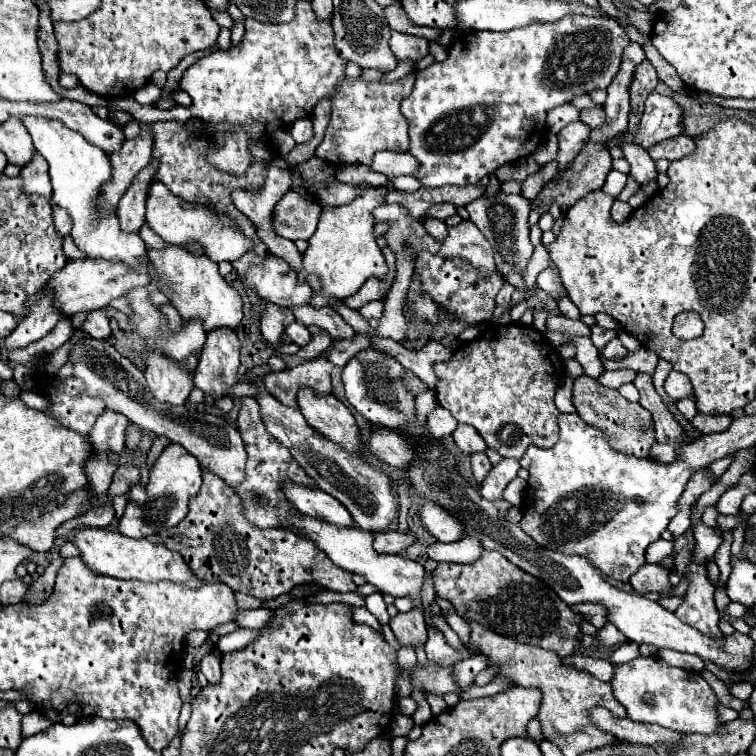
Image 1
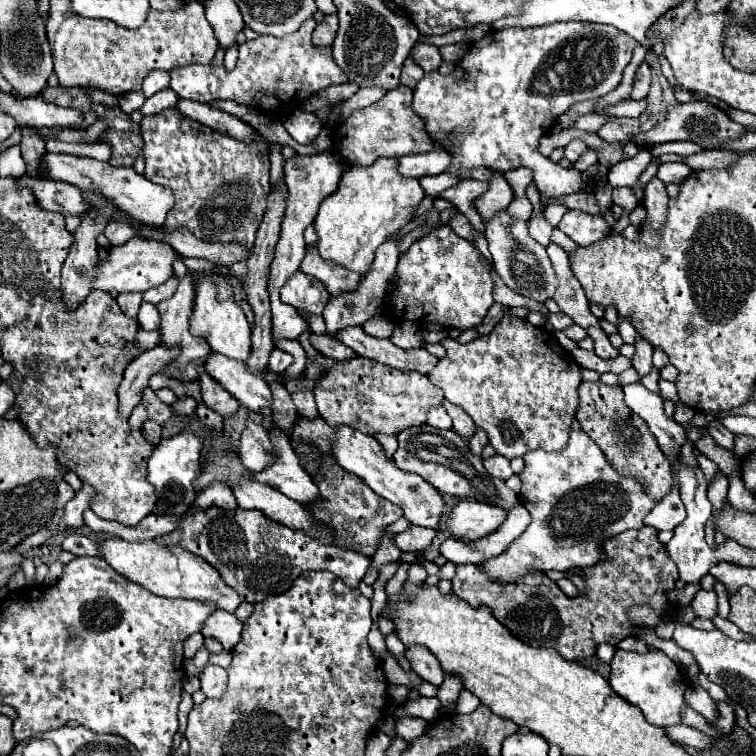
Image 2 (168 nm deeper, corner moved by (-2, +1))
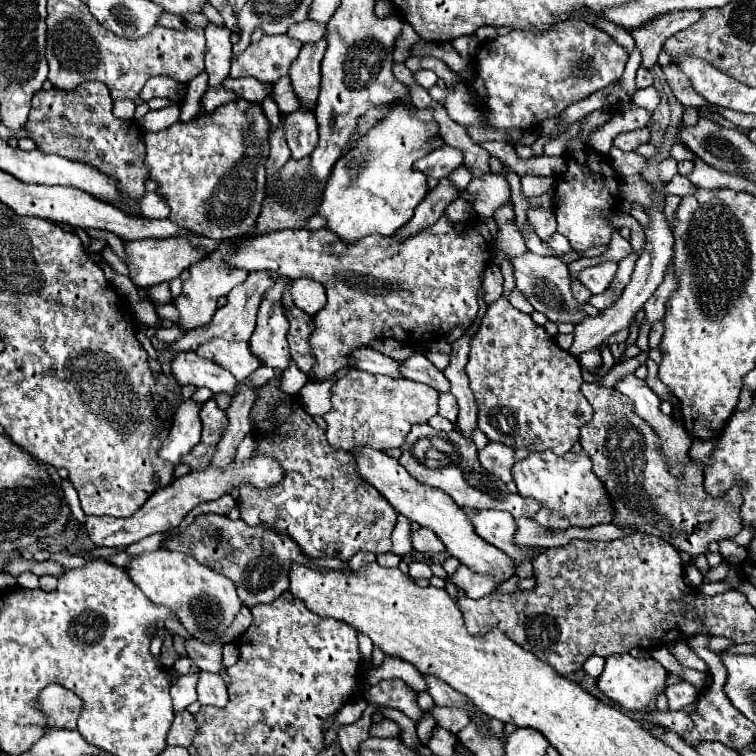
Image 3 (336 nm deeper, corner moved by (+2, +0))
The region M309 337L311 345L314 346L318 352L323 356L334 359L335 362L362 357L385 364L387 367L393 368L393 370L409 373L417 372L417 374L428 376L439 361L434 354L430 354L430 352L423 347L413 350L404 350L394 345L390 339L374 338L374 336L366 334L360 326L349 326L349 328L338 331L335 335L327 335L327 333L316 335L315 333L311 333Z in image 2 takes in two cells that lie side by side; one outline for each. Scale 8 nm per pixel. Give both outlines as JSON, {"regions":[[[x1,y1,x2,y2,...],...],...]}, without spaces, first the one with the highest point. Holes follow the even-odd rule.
{"regions":[[[360,326,344,328,335,333,335,337,352,348,358,357,375,360,401,372,417,372,428,376,439,361,423,347,404,350,394,345,390,339,374,338,366,334]],[[311,333,309,337,311,345,314,346,318,352,323,356,334,359,335,362,358,357,358,354,356,354,352,348,343,344,335,335,327,335,327,333,316,335,315,333]]]}

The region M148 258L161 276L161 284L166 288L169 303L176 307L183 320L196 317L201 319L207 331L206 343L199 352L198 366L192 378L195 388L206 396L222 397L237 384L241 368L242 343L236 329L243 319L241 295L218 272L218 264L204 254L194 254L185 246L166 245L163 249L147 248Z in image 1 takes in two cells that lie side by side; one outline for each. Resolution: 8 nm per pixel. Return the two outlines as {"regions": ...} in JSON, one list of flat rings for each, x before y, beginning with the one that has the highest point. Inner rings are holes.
{"regions":[[[166,245,163,249,147,248,147,254,161,276,161,284,166,288,169,303,176,307,183,320,193,317,201,319,204,330,207,332,219,327,236,330,240,326,240,321,243,319,241,295,220,276,218,264,211,261,208,256,194,254,188,251,185,246,180,245]],[[219,327,207,332,192,378,206,396,222,397,237,384,242,343,234,329]]]}

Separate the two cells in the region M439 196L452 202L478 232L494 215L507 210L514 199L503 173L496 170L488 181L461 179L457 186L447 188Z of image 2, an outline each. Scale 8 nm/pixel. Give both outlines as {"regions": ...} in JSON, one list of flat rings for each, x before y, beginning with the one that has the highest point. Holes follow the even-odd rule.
{"regions":[[[493,171,492,178,488,180,488,190,475,199,473,205,483,222,490,221,499,212,508,209,508,205,514,199,512,188,506,182,503,173]],[[461,179,457,186,447,188,439,196,444,200,448,200,448,202,452,202,456,206,456,210,466,216,474,229,482,232,485,222,482,221,482,217,476,211,473,202,478,199,478,196,482,196,486,190,488,190,488,181]]]}

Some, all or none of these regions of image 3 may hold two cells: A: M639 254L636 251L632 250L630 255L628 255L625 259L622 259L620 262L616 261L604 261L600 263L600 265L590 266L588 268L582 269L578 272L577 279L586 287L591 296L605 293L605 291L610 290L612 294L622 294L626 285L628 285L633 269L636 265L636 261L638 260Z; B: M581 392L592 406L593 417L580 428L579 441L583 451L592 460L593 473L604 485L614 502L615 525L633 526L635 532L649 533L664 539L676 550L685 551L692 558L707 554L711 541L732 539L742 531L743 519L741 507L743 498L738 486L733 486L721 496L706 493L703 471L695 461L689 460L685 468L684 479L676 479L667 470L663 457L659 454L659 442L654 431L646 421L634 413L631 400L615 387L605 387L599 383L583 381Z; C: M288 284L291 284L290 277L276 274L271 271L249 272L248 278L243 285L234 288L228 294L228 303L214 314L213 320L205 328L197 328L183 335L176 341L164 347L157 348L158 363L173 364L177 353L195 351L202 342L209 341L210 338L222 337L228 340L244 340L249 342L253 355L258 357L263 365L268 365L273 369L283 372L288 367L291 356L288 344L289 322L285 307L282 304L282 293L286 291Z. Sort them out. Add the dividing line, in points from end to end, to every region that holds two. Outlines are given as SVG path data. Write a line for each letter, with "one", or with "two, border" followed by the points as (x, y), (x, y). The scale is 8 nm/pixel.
A: two, border (618, 263), (613, 278), (608, 285), (609, 289)
B: one
C: two, border (279, 274), (263, 293), (256, 311), (255, 325), (253, 333), (248, 339), (249, 341)

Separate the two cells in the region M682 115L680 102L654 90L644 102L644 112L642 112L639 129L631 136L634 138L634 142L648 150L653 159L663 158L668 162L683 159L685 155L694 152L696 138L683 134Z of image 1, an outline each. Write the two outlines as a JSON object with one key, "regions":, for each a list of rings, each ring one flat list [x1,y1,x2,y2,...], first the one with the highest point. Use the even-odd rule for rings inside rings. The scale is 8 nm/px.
{"regions":[[[654,90,644,102,639,129,631,136,645,149,683,134,680,102]],[[681,134,678,137,655,143,647,150,653,159,663,158,667,159,668,162,677,161,694,152,695,140,696,138]]]}

